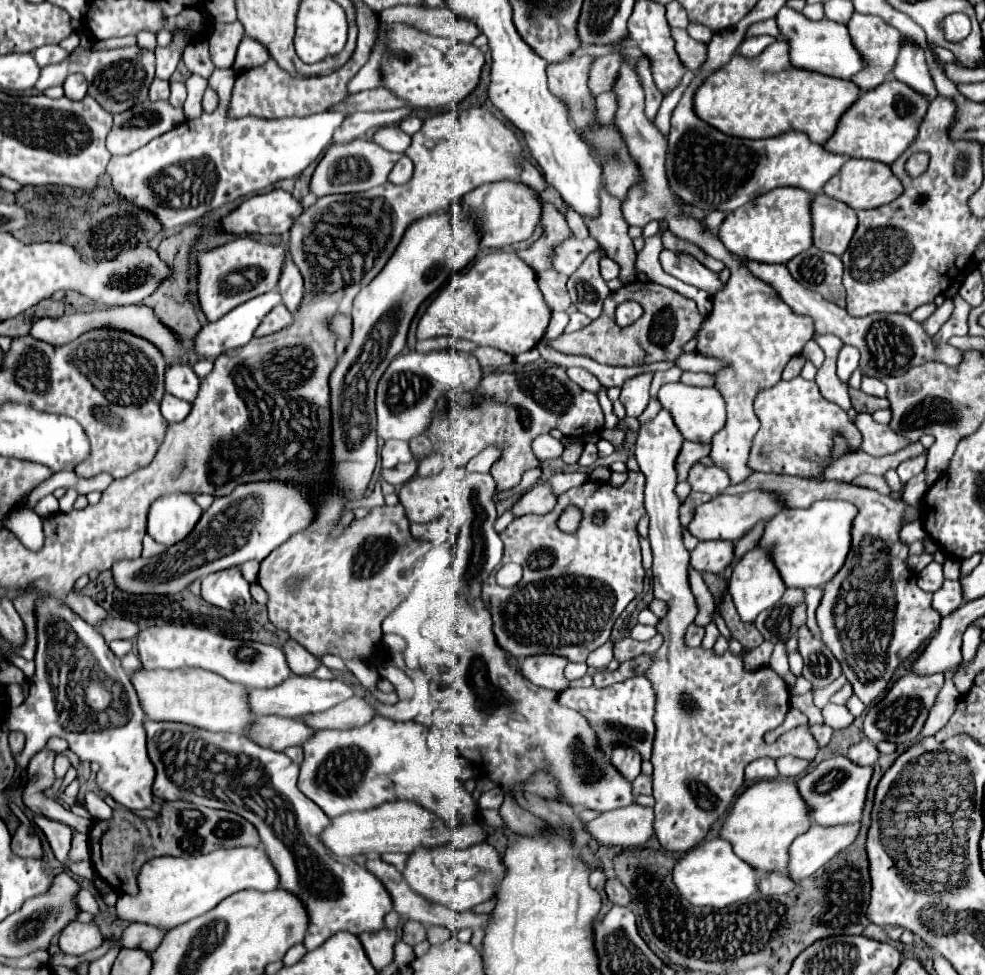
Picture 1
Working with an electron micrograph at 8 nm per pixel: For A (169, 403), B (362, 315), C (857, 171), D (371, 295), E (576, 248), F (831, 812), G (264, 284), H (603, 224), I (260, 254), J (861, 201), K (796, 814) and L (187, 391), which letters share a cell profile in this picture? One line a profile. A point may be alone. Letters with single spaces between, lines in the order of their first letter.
A
B D
C J
E
F
G I
H
K
L

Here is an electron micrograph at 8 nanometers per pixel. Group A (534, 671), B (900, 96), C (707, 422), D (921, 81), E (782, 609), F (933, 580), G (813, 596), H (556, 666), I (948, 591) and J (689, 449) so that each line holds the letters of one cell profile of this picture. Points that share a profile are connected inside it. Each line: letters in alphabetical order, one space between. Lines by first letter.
A H
B
C
D
E
F
G
I
J

